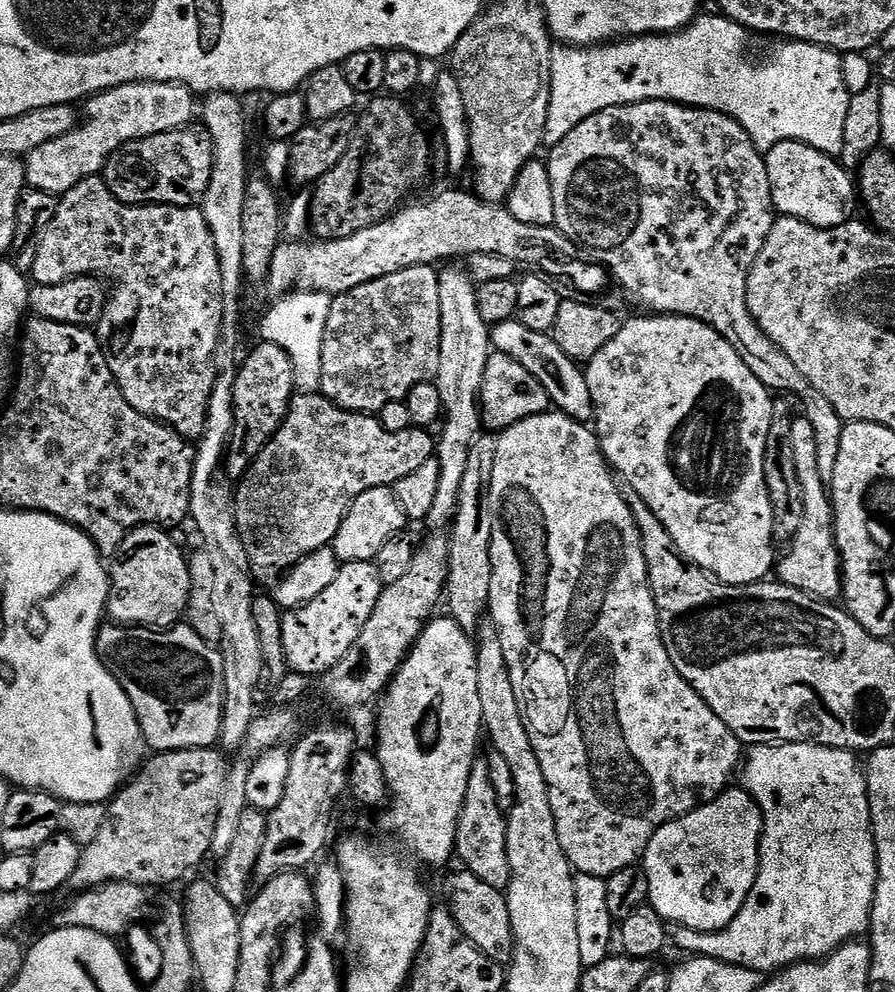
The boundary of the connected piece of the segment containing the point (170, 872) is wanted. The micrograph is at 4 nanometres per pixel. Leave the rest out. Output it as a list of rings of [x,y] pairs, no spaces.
[[[213,746],[156,752],[153,760],[149,759],[135,773],[134,779],[125,783],[112,797],[107,805],[108,813],[106,822],[102,822],[102,830],[98,830],[94,842],[83,845],[71,887],[76,890],[95,890],[101,884],[113,882],[141,886],[172,884],[182,879],[191,868],[198,867],[204,859],[209,859],[214,842],[214,826],[220,813],[220,798],[224,794],[230,771],[230,764],[220,757],[219,751],[219,747]]]

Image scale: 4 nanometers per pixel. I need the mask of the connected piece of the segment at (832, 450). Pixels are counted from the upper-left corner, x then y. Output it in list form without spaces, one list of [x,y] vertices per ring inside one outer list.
[[[647,100],[641,104],[607,108],[586,118],[586,122],[574,126],[574,130],[570,130],[570,134],[566,134],[566,138],[562,138],[562,142],[555,144],[549,152],[552,153],[546,156],[546,163],[550,174],[550,190],[554,190],[554,218],[556,219],[554,227],[568,240],[572,240],[577,249],[584,251],[585,248],[589,252],[587,255],[595,263],[604,265],[612,273],[613,281],[625,293],[628,291],[638,303],[645,304],[648,307],[645,309],[656,314],[689,316],[702,321],[703,324],[709,324],[719,336],[726,338],[726,342],[730,342],[730,346],[734,346],[742,362],[750,366],[750,374],[754,374],[754,378],[758,378],[758,382],[762,382],[762,386],[766,386],[769,392],[773,394],[785,392],[788,396],[797,396],[801,406],[804,407],[801,408],[802,415],[810,422],[810,426],[814,426],[818,474],[825,482],[831,481],[834,466],[838,463],[838,446],[842,446],[842,430],[846,421],[840,417],[838,410],[834,410],[834,406],[830,406],[830,401],[819,390],[814,390],[814,386],[810,386],[802,370],[798,370],[798,366],[794,366],[794,362],[790,362],[790,358],[782,354],[779,346],[770,342],[770,338],[757,326],[746,302],[748,275],[770,234],[774,219],[771,184],[767,176],[765,157],[750,138],[750,134],[746,134],[746,130],[742,130],[742,126],[734,118],[721,112],[712,112],[709,108],[690,108],[686,104],[676,104],[672,100]]]

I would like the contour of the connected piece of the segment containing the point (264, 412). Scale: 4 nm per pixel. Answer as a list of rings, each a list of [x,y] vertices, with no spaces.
[[[265,342],[258,344],[257,348],[245,360],[243,357],[236,373],[236,381],[232,387],[232,393],[234,394],[234,430],[232,431],[232,439],[228,441],[224,468],[227,475],[229,472],[233,478],[239,478],[247,472],[252,460],[258,458],[258,454],[270,442],[272,435],[282,426],[282,422],[288,413],[288,404],[292,401],[294,389],[296,388],[291,358],[287,356],[286,350],[282,346]]]

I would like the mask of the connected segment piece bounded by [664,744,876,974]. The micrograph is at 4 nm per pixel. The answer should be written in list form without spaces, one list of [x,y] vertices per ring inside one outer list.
[[[754,744],[747,749],[746,759],[742,764],[742,772],[744,768],[744,781],[742,781],[742,787],[745,792],[748,792],[754,798],[754,802],[760,808],[760,813],[764,819],[764,829],[760,835],[760,865],[758,866],[758,874],[756,875],[756,881],[754,886],[750,890],[750,894],[746,898],[746,902],[742,902],[742,910],[738,910],[736,917],[722,929],[719,930],[697,930],[694,928],[687,928],[681,924],[674,924],[671,922],[665,923],[664,930],[667,939],[670,941],[671,947],[674,946],[680,952],[688,952],[684,954],[691,954],[692,956],[709,956],[715,960],[721,960],[727,964],[733,964],[734,966],[746,966],[746,970],[754,970],[761,974],[775,974],[785,968],[790,967],[792,964],[803,964],[809,960],[822,960],[828,956],[831,952],[836,952],[846,943],[849,943],[853,938],[860,938],[860,936],[869,931],[870,921],[872,918],[872,903],[874,902],[874,894],[876,893],[876,843],[874,842],[874,834],[872,833],[872,819],[870,818],[870,802],[868,801],[868,782],[866,779],[865,769],[858,761],[857,753],[849,752],[847,748],[827,748],[821,744]]]

